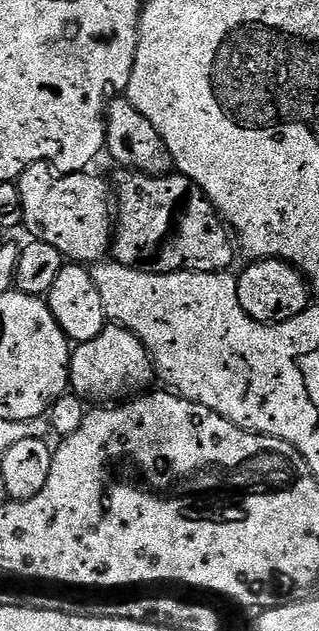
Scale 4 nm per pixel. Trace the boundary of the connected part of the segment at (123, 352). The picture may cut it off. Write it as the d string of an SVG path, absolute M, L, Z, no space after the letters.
M115 323L105 327L96 338L79 342L72 349L72 365L68 368L70 389L77 397L84 398L85 402L120 403L125 399L141 396L145 391L153 388L152 377L154 381L152 356L146 351L138 335L134 335L129 329L123 329Z

